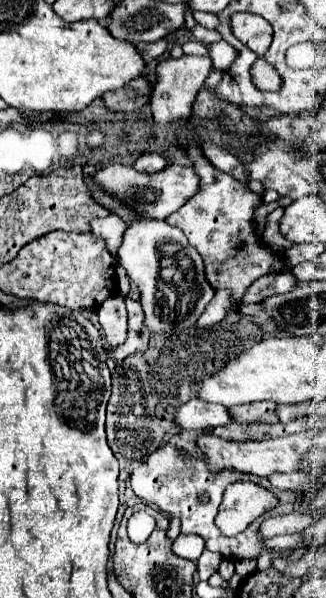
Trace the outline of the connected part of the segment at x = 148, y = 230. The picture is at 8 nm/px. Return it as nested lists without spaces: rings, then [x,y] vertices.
[[[140,219],[132,223],[118,249],[118,263],[140,289],[144,325],[152,335],[170,335],[192,327],[214,297],[214,291],[204,277],[200,255],[188,245],[184,233],[166,221]]]

